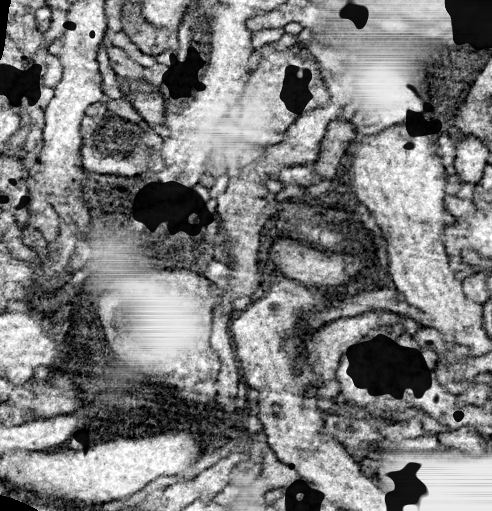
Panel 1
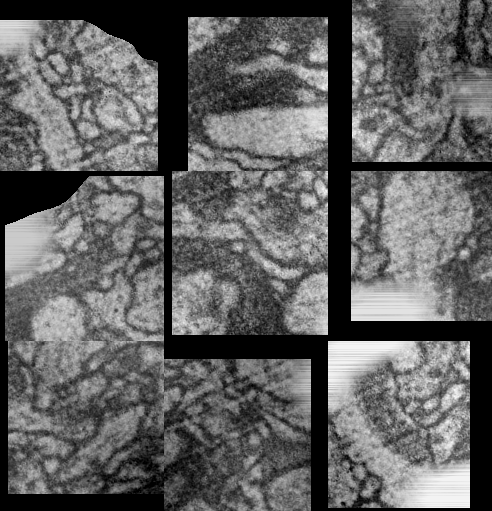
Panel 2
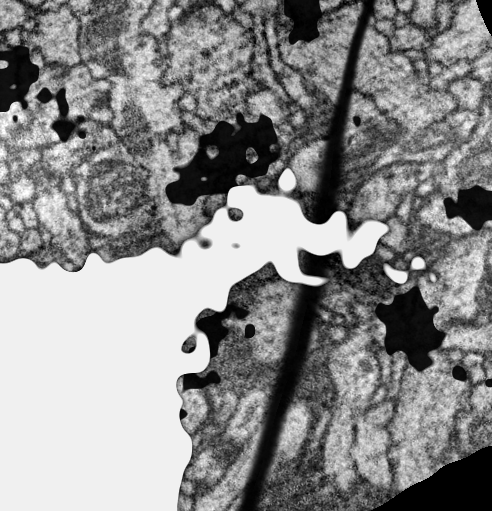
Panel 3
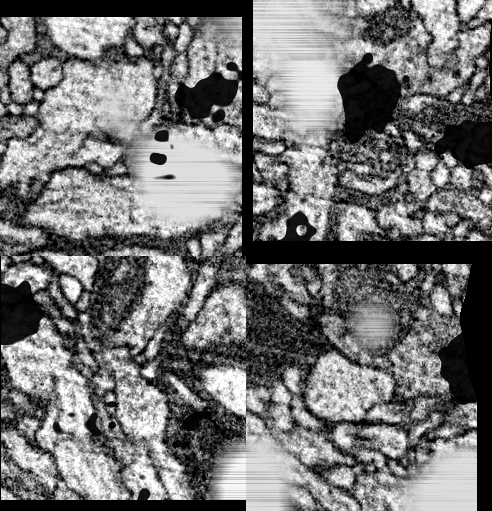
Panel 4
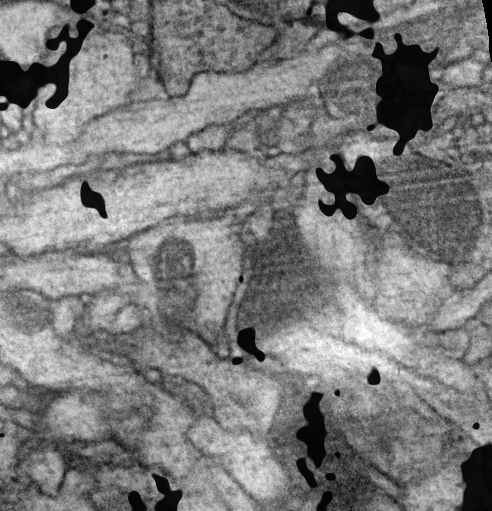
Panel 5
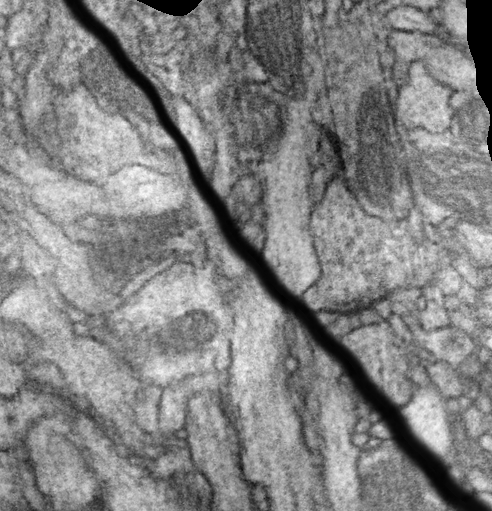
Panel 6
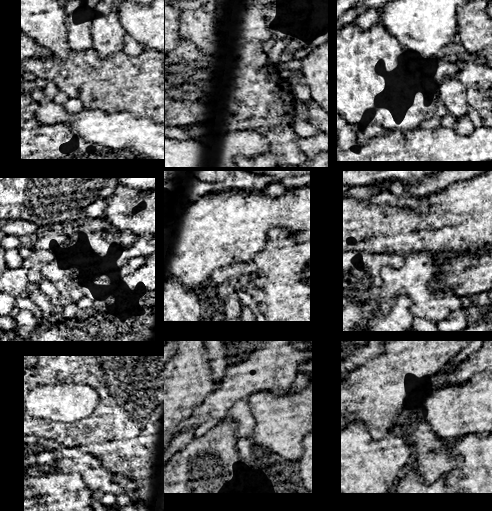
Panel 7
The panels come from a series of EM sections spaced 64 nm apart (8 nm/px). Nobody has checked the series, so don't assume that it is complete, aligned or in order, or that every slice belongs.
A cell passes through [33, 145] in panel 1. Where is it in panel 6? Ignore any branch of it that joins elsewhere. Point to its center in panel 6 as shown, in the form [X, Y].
[234, 12]

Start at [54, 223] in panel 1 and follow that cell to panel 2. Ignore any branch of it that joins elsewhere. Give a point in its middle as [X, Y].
[275, 181]

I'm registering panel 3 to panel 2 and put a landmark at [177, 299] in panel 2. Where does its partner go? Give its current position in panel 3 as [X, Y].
[261, 308]

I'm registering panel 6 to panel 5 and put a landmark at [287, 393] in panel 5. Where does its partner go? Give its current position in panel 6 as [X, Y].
[13, 285]

